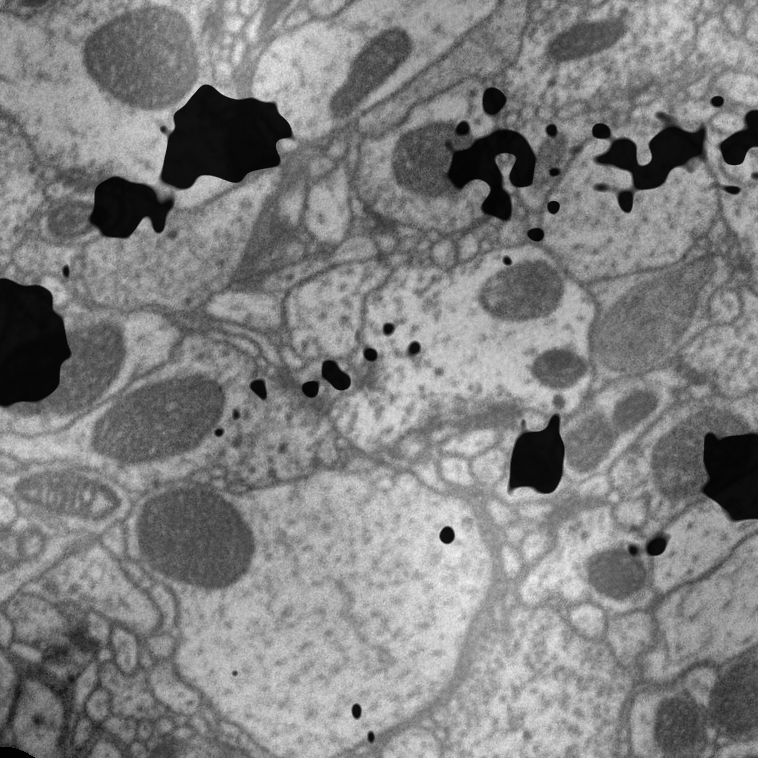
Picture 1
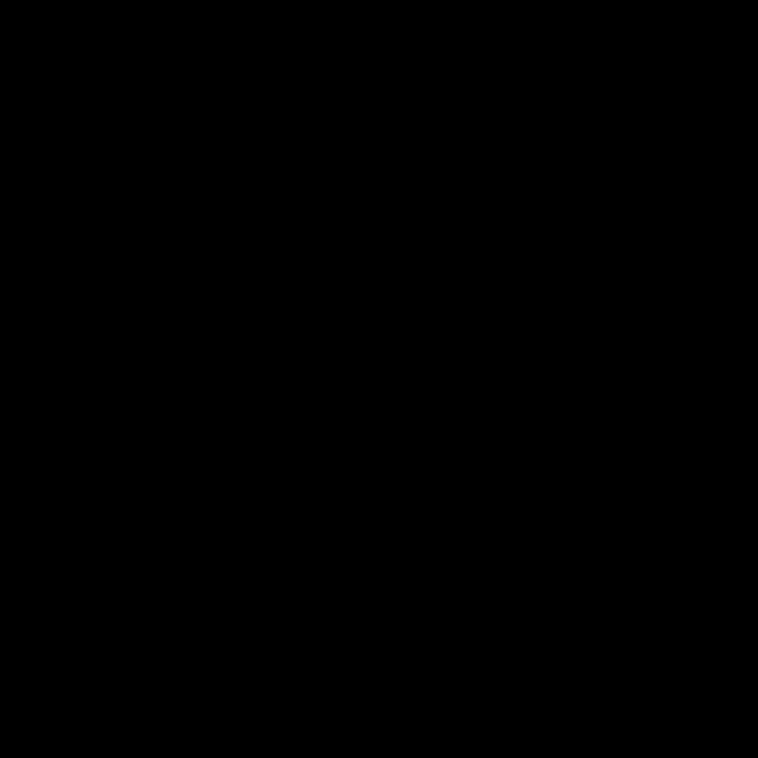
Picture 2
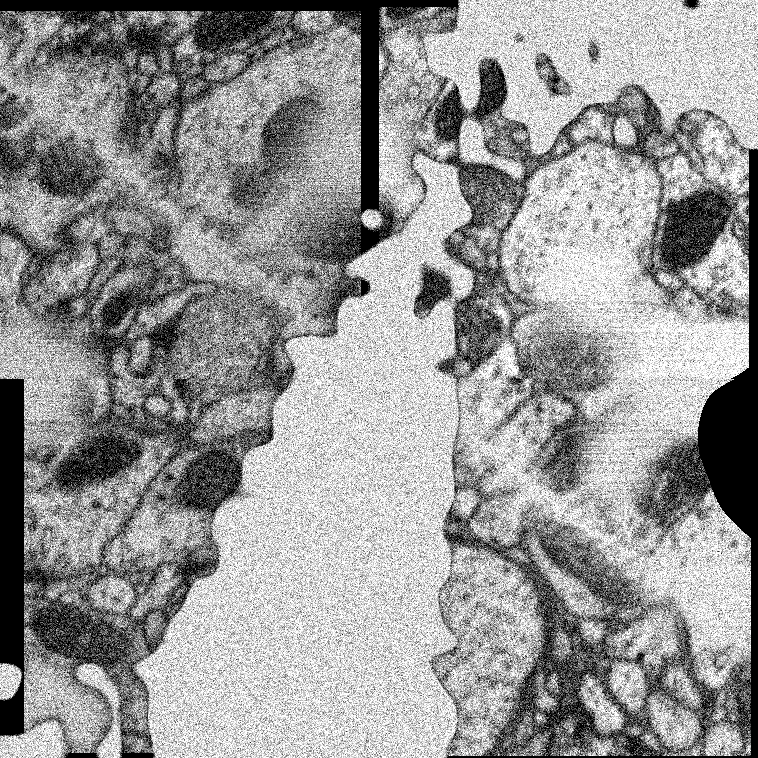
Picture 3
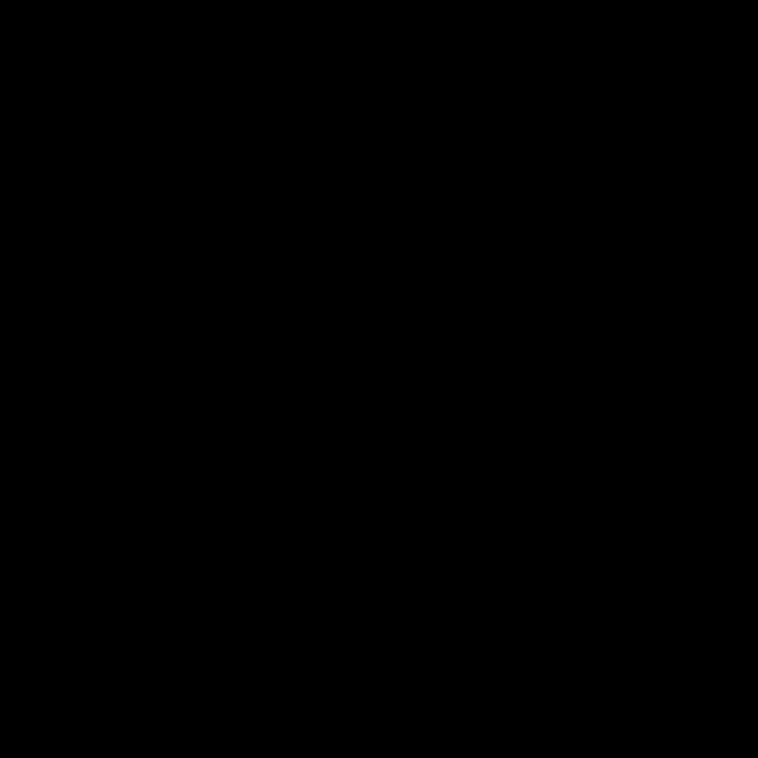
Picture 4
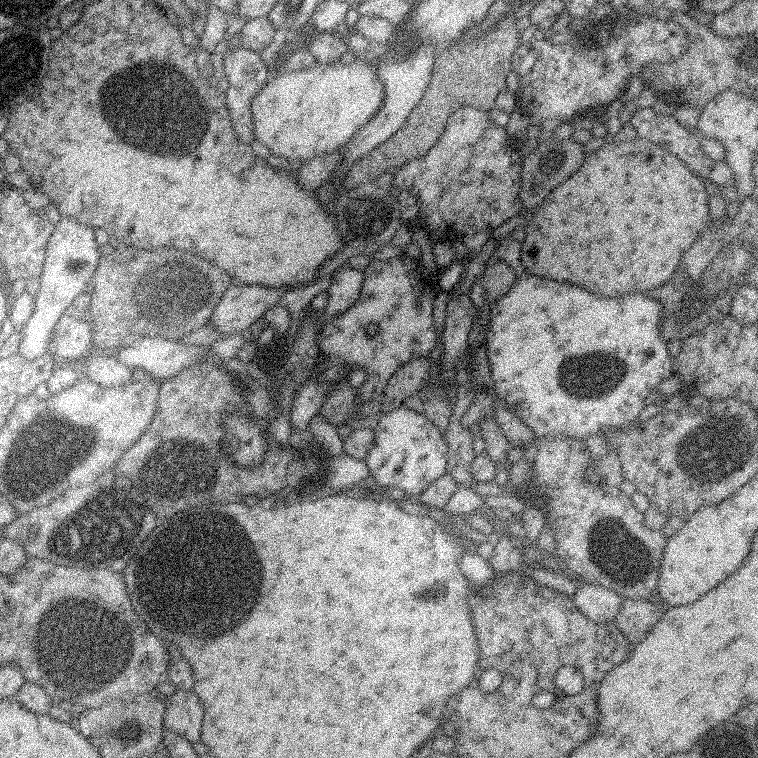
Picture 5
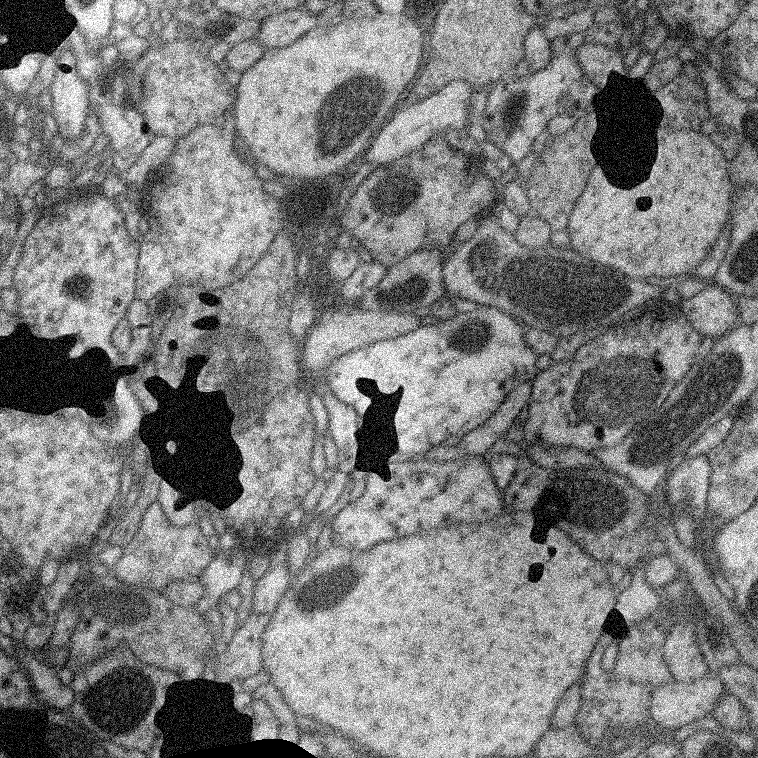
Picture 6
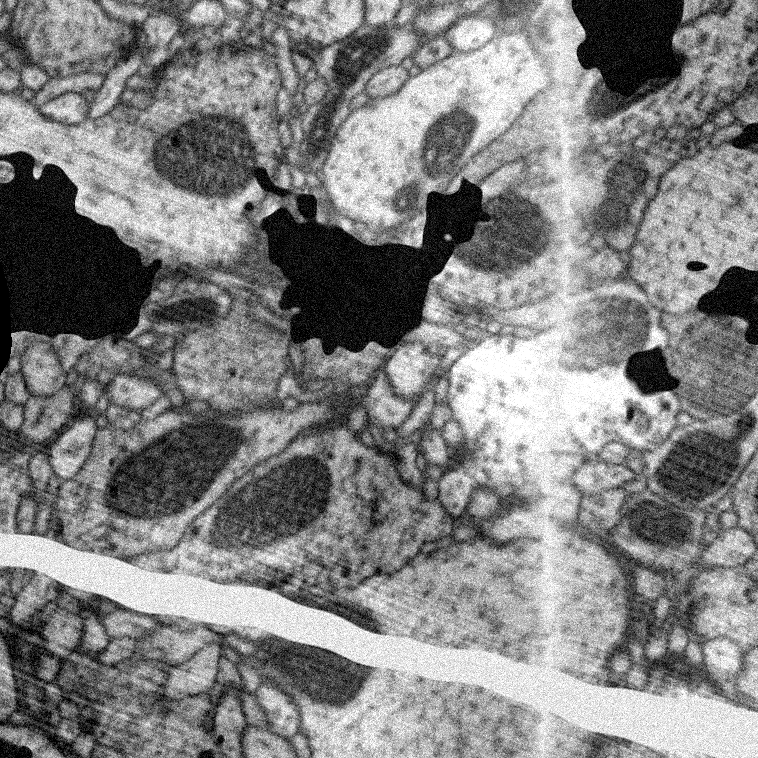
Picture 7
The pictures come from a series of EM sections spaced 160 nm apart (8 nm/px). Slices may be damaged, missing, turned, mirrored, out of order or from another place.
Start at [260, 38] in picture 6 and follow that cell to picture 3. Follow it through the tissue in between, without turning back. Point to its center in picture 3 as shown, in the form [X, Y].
[233, 64]

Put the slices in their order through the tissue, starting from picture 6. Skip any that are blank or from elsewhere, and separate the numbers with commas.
6, 3, 7, 1, 5

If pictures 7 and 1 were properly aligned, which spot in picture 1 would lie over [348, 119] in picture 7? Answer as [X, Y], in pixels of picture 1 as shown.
[283, 33]

